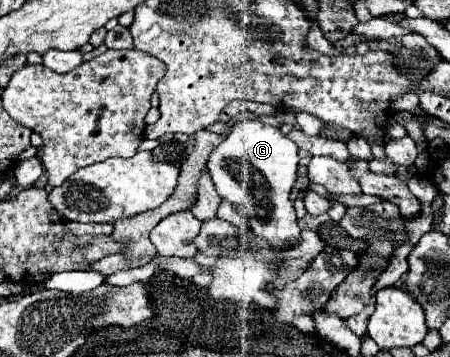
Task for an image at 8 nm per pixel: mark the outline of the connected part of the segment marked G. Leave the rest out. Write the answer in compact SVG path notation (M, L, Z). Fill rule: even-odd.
M257 118L237 120L207 160L207 170L217 194L231 202L247 218L253 232L267 240L275 252L289 250L301 242L301 228L297 224L293 202L289 200L297 162L297 146L281 134L279 128L263 124Z

